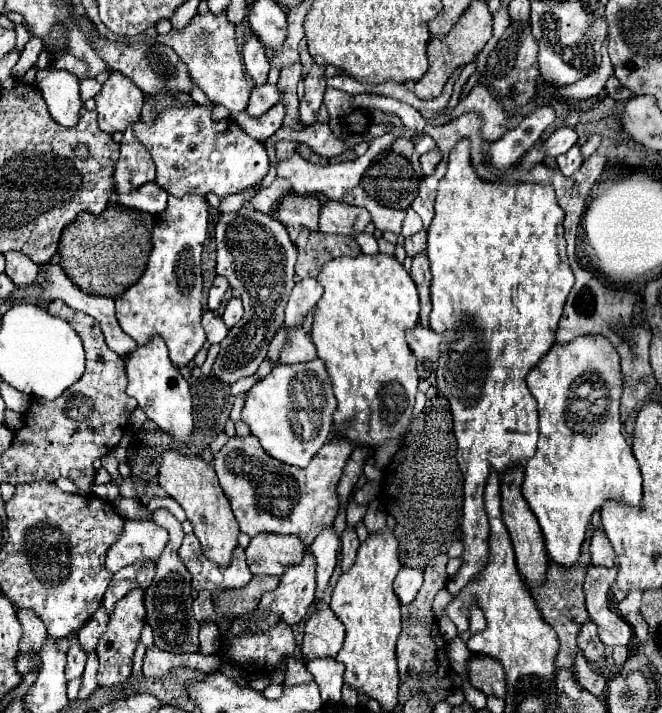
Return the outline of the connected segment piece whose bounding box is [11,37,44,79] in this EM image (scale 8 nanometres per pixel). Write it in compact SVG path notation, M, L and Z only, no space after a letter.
M32 37L25 45L17 64L12 69L12 77L14 79L21 78L29 68L35 65L40 53L44 50L41 38Z

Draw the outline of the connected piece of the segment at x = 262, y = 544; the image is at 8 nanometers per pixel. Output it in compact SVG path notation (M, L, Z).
M262 532L254 536L246 548L246 560L252 574L282 576L286 566L298 564L304 554L304 544L298 536L280 536Z

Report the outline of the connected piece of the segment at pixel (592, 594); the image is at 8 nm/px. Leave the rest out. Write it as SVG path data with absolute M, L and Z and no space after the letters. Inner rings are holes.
M590 566L584 582L586 610L590 614L590 620L596 622L598 636L606 646L628 644L632 638L632 630L626 624L626 620L620 618L610 608L610 586L616 580L616 572L618 572L618 566L612 566L612 568Z

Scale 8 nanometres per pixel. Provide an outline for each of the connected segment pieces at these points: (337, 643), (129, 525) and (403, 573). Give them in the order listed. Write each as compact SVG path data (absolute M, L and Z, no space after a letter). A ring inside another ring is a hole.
M320 604L306 620L304 628L304 658L326 658L336 656L344 642L344 624L326 606Z
M124 520L124 528L112 548L108 548L106 564L108 570L118 572L120 568L136 560L158 560L166 546L168 532L154 520Z
M400 568L396 580L394 580L394 592L402 604L410 604L418 590L422 588L424 574L416 568Z

